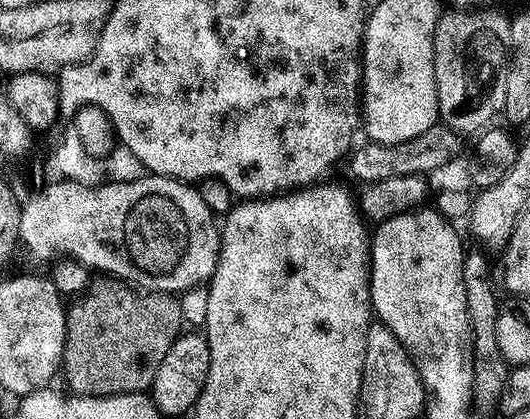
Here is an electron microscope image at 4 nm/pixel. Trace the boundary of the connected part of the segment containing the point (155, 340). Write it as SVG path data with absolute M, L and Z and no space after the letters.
M107 276L96 279L71 303L73 306L67 307L62 378L64 374L72 389L69 391L82 398L105 398L111 394L138 394L147 391L162 360L166 360L166 352L170 352L174 340L182 332L184 318L180 299L171 293L137 292L131 285Z

